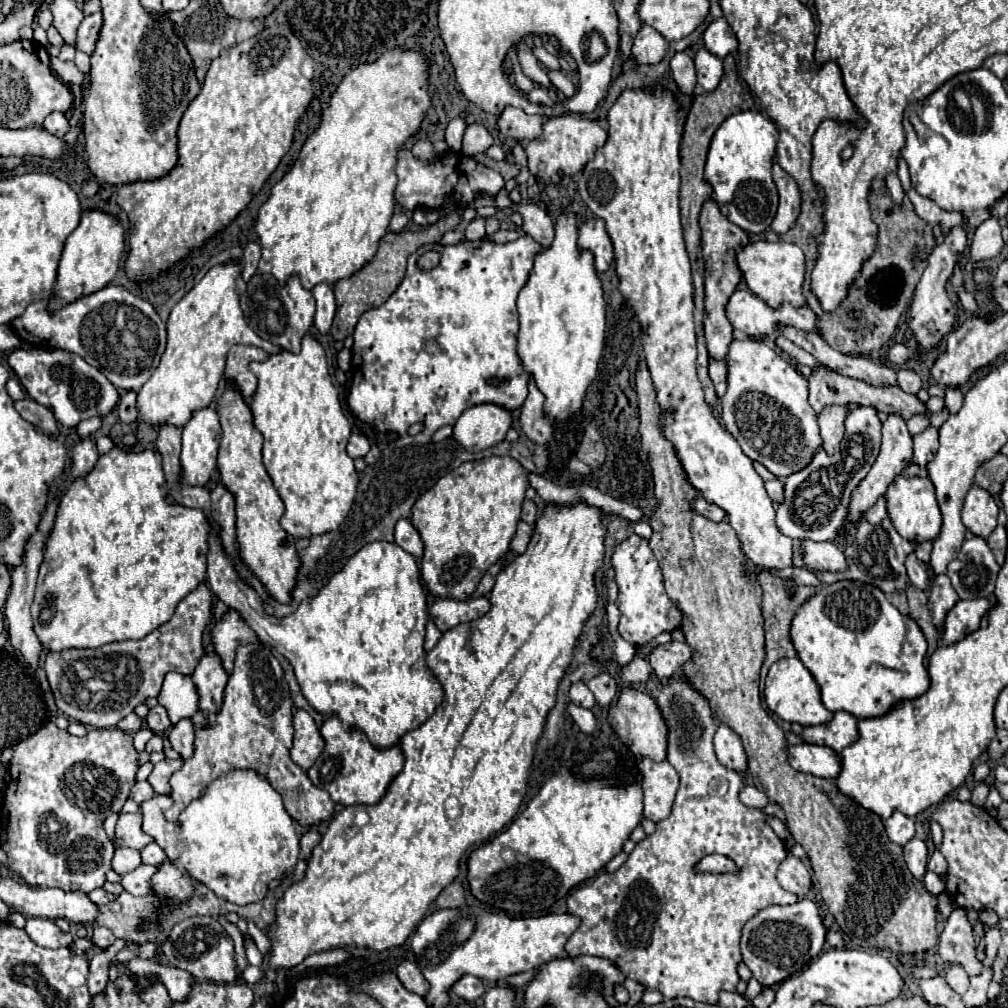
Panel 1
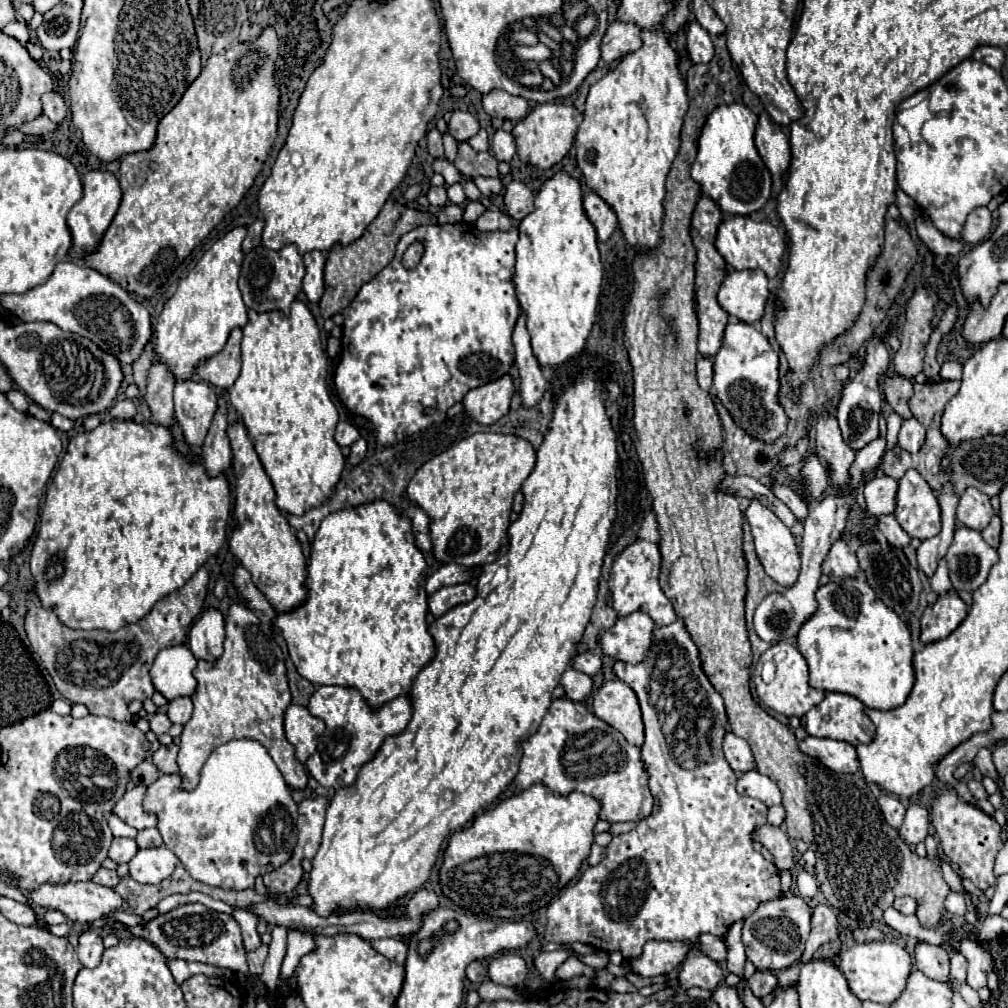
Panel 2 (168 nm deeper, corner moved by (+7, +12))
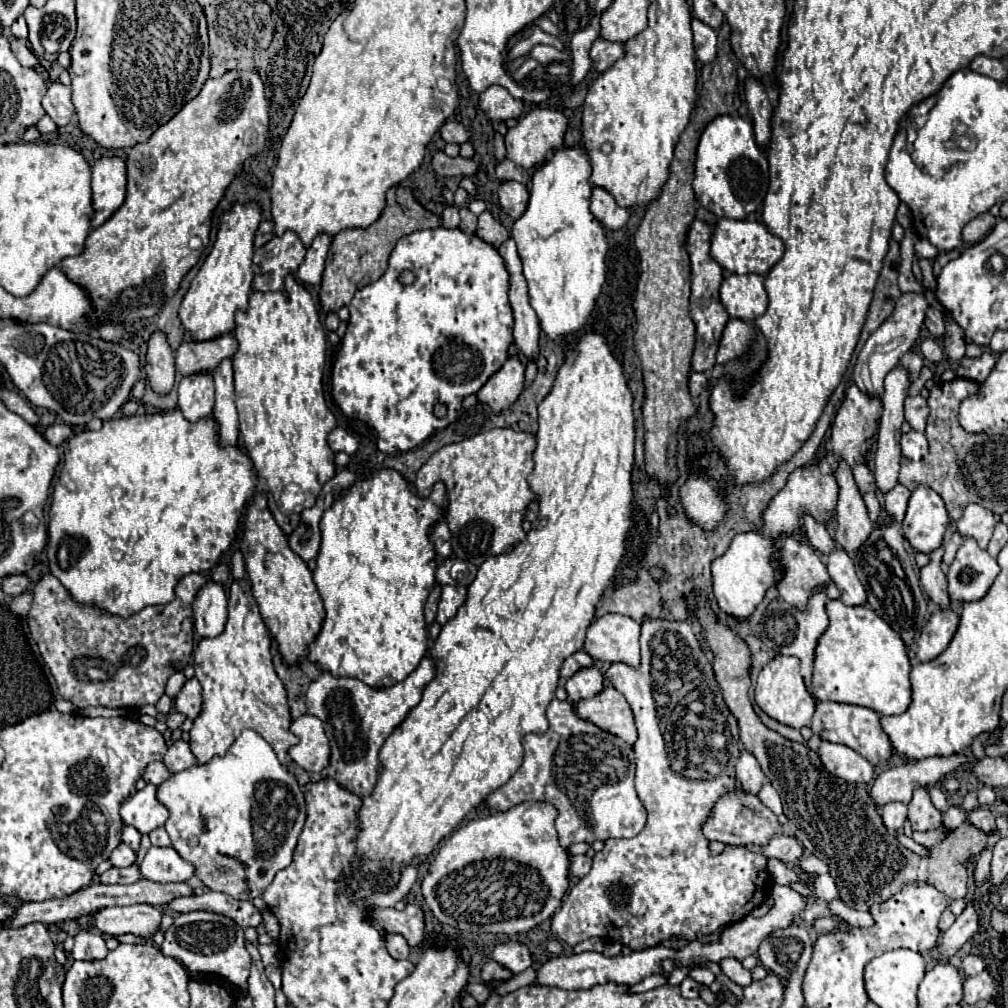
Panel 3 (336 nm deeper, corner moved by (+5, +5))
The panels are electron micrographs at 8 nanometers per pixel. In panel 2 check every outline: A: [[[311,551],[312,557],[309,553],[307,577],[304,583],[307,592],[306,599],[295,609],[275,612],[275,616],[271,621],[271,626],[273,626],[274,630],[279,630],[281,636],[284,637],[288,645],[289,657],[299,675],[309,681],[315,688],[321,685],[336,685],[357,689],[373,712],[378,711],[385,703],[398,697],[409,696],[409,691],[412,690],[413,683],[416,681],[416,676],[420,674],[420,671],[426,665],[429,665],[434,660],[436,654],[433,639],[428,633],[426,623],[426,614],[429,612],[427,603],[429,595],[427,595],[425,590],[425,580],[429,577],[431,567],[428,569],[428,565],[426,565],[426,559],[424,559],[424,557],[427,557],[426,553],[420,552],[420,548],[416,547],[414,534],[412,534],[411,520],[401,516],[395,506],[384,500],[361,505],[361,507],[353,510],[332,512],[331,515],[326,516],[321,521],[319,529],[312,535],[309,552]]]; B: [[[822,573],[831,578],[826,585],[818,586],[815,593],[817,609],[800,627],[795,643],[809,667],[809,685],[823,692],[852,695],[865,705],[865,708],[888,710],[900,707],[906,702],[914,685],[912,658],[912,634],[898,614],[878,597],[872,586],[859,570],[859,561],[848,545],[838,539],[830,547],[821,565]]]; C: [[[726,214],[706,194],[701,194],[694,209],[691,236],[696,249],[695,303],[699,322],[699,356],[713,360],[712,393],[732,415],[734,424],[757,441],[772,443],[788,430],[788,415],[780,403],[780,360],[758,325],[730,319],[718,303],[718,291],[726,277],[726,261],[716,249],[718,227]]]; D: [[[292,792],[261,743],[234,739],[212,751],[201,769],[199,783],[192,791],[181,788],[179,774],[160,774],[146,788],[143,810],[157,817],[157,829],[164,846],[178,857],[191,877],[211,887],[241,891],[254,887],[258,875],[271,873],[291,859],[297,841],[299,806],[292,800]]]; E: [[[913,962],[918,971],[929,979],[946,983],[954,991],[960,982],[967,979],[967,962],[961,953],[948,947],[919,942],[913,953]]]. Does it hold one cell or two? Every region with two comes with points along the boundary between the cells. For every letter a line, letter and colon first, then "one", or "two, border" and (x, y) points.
A: one
B: two, border (859, 573), (844, 577), (839, 581), (830, 580)
C: two, border (730, 319), (724, 327), (721, 344), (712, 359)
D: one
E: two, border (950, 951), (948, 954), (949, 974), (956, 985)

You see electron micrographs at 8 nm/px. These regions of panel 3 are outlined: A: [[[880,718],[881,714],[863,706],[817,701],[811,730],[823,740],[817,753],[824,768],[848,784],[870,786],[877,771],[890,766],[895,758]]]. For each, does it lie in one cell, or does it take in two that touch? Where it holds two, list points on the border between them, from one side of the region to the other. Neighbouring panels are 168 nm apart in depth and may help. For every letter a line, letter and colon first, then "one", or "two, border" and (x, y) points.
A: two, border (823, 741), (833, 741), (848, 745), (857, 751), (876, 771)

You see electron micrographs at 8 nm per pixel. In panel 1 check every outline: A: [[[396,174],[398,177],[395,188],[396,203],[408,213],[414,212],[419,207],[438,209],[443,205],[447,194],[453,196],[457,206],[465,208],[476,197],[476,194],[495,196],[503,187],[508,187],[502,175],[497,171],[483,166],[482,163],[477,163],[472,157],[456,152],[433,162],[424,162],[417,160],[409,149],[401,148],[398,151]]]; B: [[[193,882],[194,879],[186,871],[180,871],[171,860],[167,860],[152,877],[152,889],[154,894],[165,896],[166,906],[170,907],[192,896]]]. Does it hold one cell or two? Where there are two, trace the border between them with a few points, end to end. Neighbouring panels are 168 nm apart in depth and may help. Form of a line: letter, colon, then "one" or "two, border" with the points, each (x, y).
A: one
B: one

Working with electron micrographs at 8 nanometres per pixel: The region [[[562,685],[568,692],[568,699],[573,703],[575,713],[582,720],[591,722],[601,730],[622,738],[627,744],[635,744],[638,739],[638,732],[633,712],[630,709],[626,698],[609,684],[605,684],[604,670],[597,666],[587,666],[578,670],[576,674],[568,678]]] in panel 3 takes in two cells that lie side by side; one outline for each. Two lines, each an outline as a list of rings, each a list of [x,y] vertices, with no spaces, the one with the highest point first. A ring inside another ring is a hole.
[[[595,665],[578,670],[571,678],[562,682],[571,703],[593,698],[603,690],[604,684],[604,670]]]
[[[604,684],[596,696],[573,703],[573,706],[582,720],[622,738],[627,744],[636,743],[638,732],[633,712],[626,698],[611,685]]]

